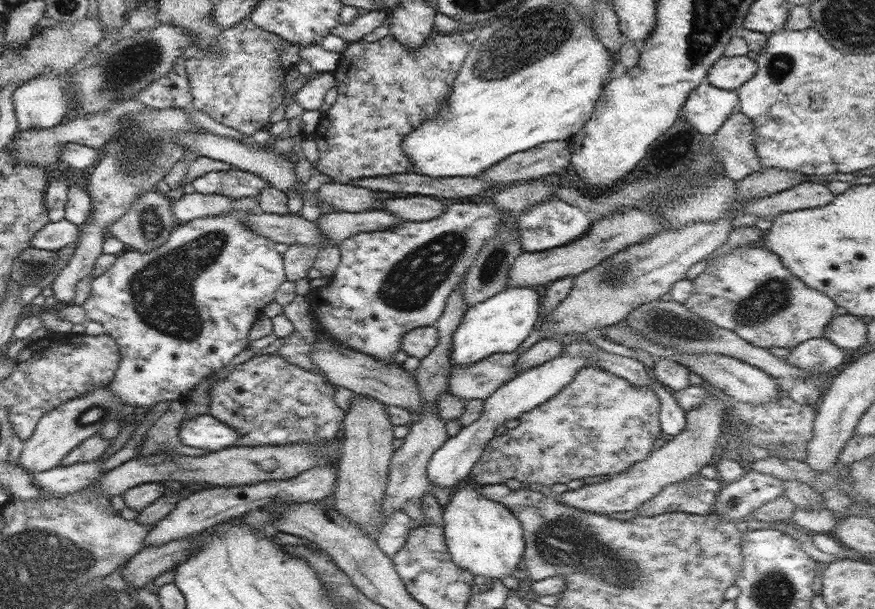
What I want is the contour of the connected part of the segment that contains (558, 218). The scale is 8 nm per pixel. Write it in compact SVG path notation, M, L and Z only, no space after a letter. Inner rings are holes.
M550 195L548 199L542 199L536 205L530 205L520 213L518 219L517 236L522 252L548 251L552 248L565 246L572 240L580 239L588 230L591 223L590 215L578 207L568 204L556 195Z

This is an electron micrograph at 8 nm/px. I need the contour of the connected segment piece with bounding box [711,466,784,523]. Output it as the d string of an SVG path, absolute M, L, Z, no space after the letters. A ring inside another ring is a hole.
M747 466L742 479L722 485L711 512L716 513L720 517L720 521L734 521L736 523L744 520L751 512L754 514L756 509L763 504L782 498L784 498L783 480L774 477L774 475L760 473Z

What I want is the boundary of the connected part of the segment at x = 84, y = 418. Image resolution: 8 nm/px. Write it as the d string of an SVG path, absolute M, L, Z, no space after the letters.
M106 386L96 387L92 392L60 404L52 411L44 413L44 416L38 420L32 438L24 441L24 448L19 457L19 466L30 473L57 467L71 450L74 450L87 438L96 435L107 422L120 420L123 406L124 402L110 392L110 386Z

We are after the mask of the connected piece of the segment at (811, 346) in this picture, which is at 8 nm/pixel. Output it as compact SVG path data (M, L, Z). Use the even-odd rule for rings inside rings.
M826 336L801 342L790 349L790 354L784 359L798 368L816 371L812 376L818 376L818 373L835 373L847 363L845 350L836 346Z

